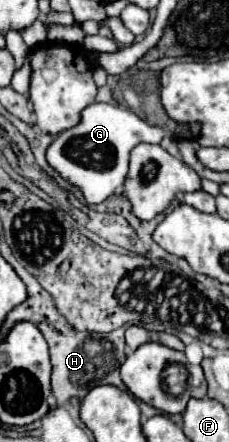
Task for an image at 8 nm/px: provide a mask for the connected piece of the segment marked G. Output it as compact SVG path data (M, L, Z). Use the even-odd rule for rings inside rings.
M91 103L75 127L61 131L47 147L47 163L73 187L81 189L87 205L103 203L123 187L129 153L137 143L161 143L163 129L147 125L133 111L113 103Z

